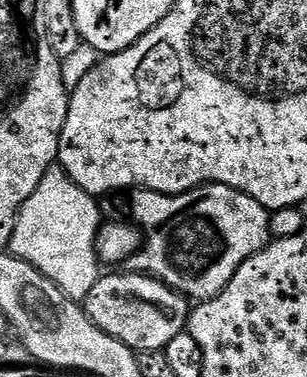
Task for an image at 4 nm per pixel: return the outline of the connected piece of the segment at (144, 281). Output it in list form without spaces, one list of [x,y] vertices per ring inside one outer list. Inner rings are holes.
[[[101,275],[100,281],[82,302],[88,317],[106,334],[118,338],[133,352],[162,352],[164,347],[188,326],[190,301],[152,276]]]

